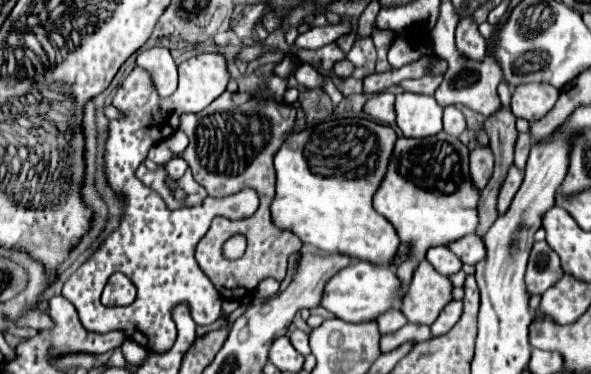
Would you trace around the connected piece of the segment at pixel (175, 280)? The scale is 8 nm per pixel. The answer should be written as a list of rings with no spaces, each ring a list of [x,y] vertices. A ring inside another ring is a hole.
[[[208,51],[208,67],[200,67],[200,57],[192,59],[190,76],[180,79],[174,93],[174,105],[168,105],[168,99],[162,99],[156,93],[150,73],[142,67],[134,67],[132,73],[118,87],[112,105],[122,113],[122,117],[108,123],[108,139],[104,145],[104,175],[110,189],[124,199],[124,213],[114,233],[104,239],[104,243],[90,255],[84,265],[80,265],[70,275],[70,279],[62,287],[62,295],[76,307],[80,323],[86,331],[122,331],[126,338],[146,347],[150,353],[164,353],[174,345],[176,325],[172,321],[172,307],[176,307],[176,303],[188,301],[192,317],[198,325],[212,325],[220,317],[222,299],[214,291],[212,281],[198,267],[194,259],[194,249],[198,241],[206,235],[214,217],[238,221],[250,217],[258,209],[256,191],[242,189],[240,193],[228,197],[206,197],[202,205],[196,207],[182,207],[170,211],[164,199],[150,187],[142,185],[140,179],[136,179],[134,175],[138,165],[146,159],[150,147],[156,145],[154,139],[160,137],[160,141],[164,141],[178,129],[174,121],[168,121],[172,113],[184,115],[192,111],[202,111],[220,93],[224,93],[230,79],[226,57],[222,53]],[[116,271],[122,271],[126,277],[132,279],[137,289],[136,301],[124,307],[104,307],[100,303],[100,295],[106,281]]]

